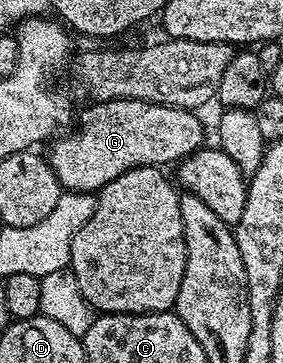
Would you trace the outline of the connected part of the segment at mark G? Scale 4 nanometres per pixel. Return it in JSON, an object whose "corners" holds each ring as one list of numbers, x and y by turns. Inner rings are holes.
{"corners":[[110,99,107,103,95,101,90,105,80,131,60,134,50,144,50,165,60,187,68,191,98,193,129,169,162,168,163,163,175,165,204,146,203,123,194,110,186,107,167,107,136,99]]}

